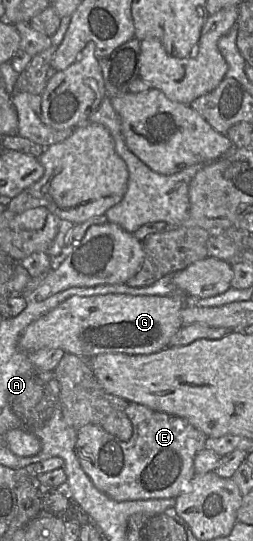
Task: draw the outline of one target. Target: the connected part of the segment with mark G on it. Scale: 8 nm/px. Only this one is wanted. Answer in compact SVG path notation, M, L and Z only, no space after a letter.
M183 294L72 296L29 324L19 338L18 347L26 353L40 349L62 349L65 353L83 358L105 353L156 353L168 347L171 338L183 326L180 311L185 304L191 305L193 301Z

